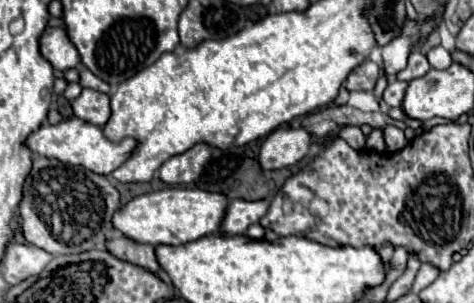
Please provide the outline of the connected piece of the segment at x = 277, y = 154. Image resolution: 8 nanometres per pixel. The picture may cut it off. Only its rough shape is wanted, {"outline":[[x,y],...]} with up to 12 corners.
{"outline":[[277,128],[261,144],[261,166],[297,164],[309,150],[305,128]]}

